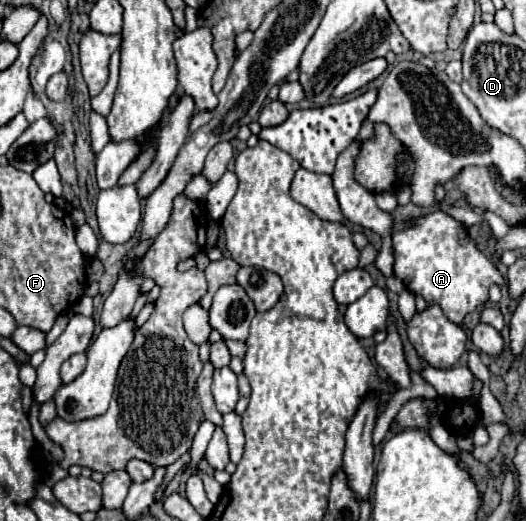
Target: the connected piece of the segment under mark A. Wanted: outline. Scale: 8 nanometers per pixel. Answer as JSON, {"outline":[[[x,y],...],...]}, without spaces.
{"outline":[[[436,211],[436,213],[430,213],[422,219],[418,219],[416,225],[412,225],[404,231],[398,231],[392,237],[392,241],[394,241],[394,277],[400,279],[410,293],[422,295],[428,305],[438,305],[442,309],[442,313],[456,325],[462,323],[466,313],[474,311],[480,303],[488,301],[488,287],[492,283],[504,285],[504,277],[500,275],[498,267],[494,263],[486,261],[486,257],[476,249],[476,245],[464,233],[464,225],[446,213]]]}

